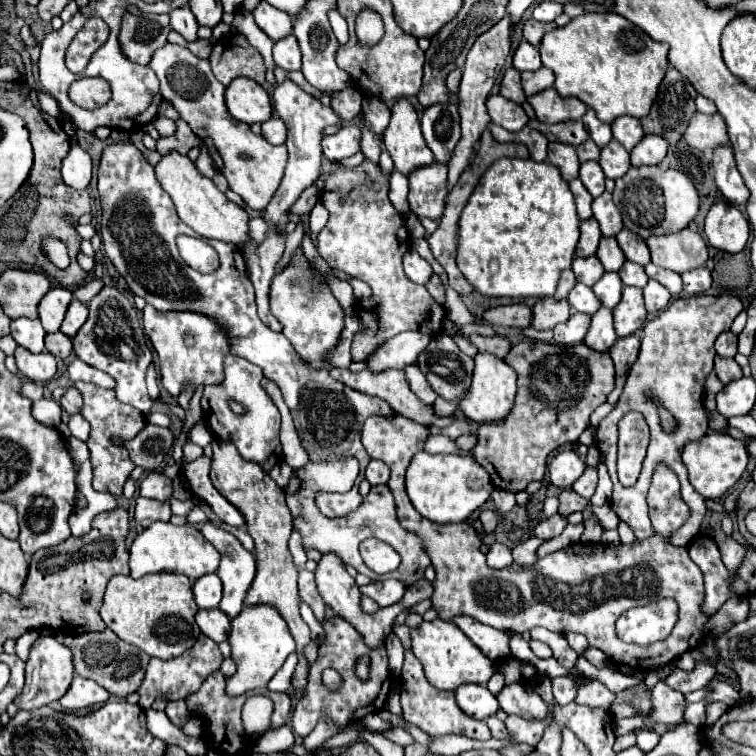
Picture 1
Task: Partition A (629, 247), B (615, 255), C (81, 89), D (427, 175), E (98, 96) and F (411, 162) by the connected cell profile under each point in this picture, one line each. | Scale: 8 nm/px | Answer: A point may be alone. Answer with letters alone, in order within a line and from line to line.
A
B
C E
D
F

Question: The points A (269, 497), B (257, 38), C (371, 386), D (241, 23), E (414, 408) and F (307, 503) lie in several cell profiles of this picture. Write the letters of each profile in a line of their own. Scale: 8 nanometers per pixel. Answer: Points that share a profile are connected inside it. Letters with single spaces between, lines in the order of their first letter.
A
B D
C E
F

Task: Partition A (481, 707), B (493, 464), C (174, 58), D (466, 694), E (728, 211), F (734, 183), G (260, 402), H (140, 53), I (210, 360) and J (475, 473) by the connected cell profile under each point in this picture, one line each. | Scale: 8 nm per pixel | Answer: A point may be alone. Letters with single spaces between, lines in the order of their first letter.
A D
B
C
E
F
G
H
I
J

